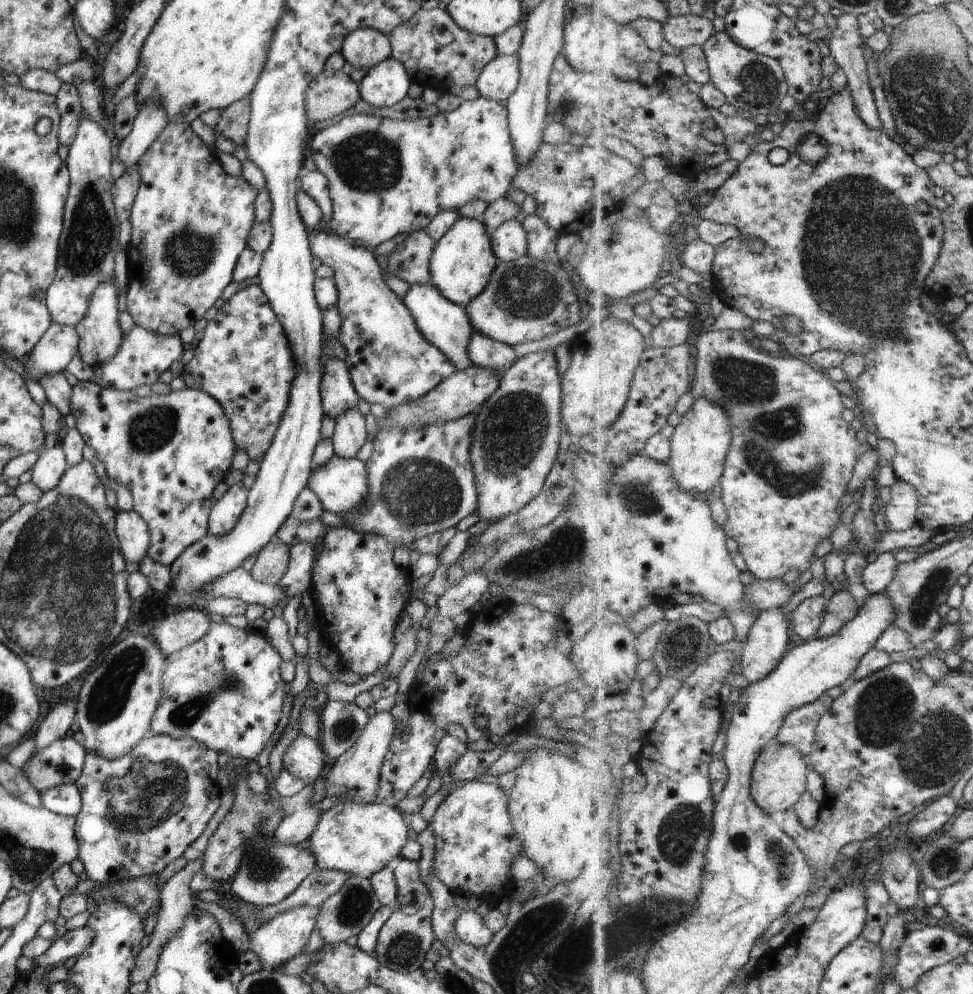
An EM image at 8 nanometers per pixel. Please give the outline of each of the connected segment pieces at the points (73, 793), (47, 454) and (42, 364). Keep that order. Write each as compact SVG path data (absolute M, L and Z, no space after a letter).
M73 783L51 786L39 793L41 807L53 814L75 817L80 810L79 792Z
M58 444L41 450L35 464L31 466L31 481L39 490L51 490L57 487L61 474L67 469L65 454Z
M52 323L31 351L29 362L25 362L25 374L29 380L37 381L41 374L63 372L71 358L78 354L79 338L73 326Z

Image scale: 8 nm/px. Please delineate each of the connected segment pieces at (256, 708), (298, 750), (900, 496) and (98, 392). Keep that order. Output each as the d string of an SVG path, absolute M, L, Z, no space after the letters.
M211 622L209 624L208 632L205 632L201 639L187 645L172 654L169 654L164 658L164 664L162 665L163 674L161 674L161 698L157 700L157 707L151 716L151 723L149 724L149 731L147 735L153 734L165 734L165 736L171 736L171 738L191 738L201 742L207 749L214 752L225 753L231 755L231 760L235 763L246 763L249 761L256 761L259 752L265 748L265 744L269 740L271 734L277 728L277 722L279 715L281 714L281 705L285 700L285 683L280 677L280 662L282 661L277 648L269 642L269 636L266 633L259 631L255 632L248 628L238 630L225 623Z
M302 733L291 740L287 752L283 754L282 766L285 766L295 778L304 785L313 785L319 779L324 767L325 754L316 742Z
M903 481L893 484L890 490L892 493L890 502L884 505L888 531L907 533L907 530L918 525L919 494L911 484Z
M78 381L71 388L69 412L75 419L74 428L81 434L85 447L91 448L92 455L103 464L107 477L131 493L132 510L145 520L149 530L146 556L152 562L170 566L189 544L207 535L212 492L217 484L224 482L236 452L229 422L221 406L211 396L186 387L139 398L131 389L121 391L101 387L91 381Z

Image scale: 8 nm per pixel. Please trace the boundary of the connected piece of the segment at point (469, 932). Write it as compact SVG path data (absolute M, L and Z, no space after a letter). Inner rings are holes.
M473 910L470 912L459 911L453 922L453 929L462 942L475 948L485 946L493 936L493 932L484 926L482 917L475 914Z

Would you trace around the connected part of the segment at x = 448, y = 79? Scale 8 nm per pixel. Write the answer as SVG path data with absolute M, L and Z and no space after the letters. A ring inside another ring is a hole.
M420 7L411 18L397 24L386 38L389 40L390 58L403 66L409 79L423 88L440 92L447 91L452 85L474 85L485 64L497 55L491 37L458 28L446 10L439 8L425 10Z

